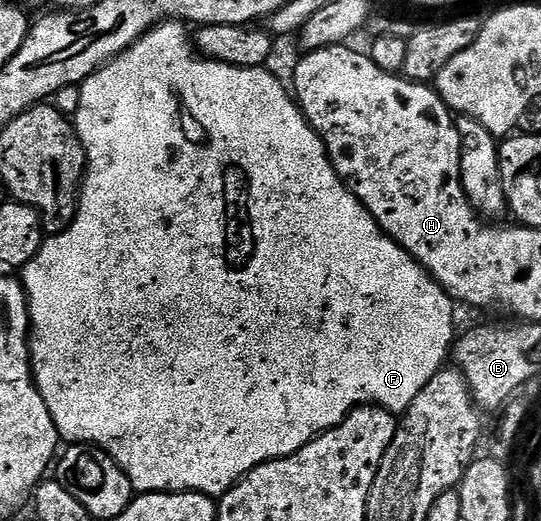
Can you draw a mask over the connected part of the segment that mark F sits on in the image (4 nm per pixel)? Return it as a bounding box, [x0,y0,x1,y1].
[21,20,457,498]

